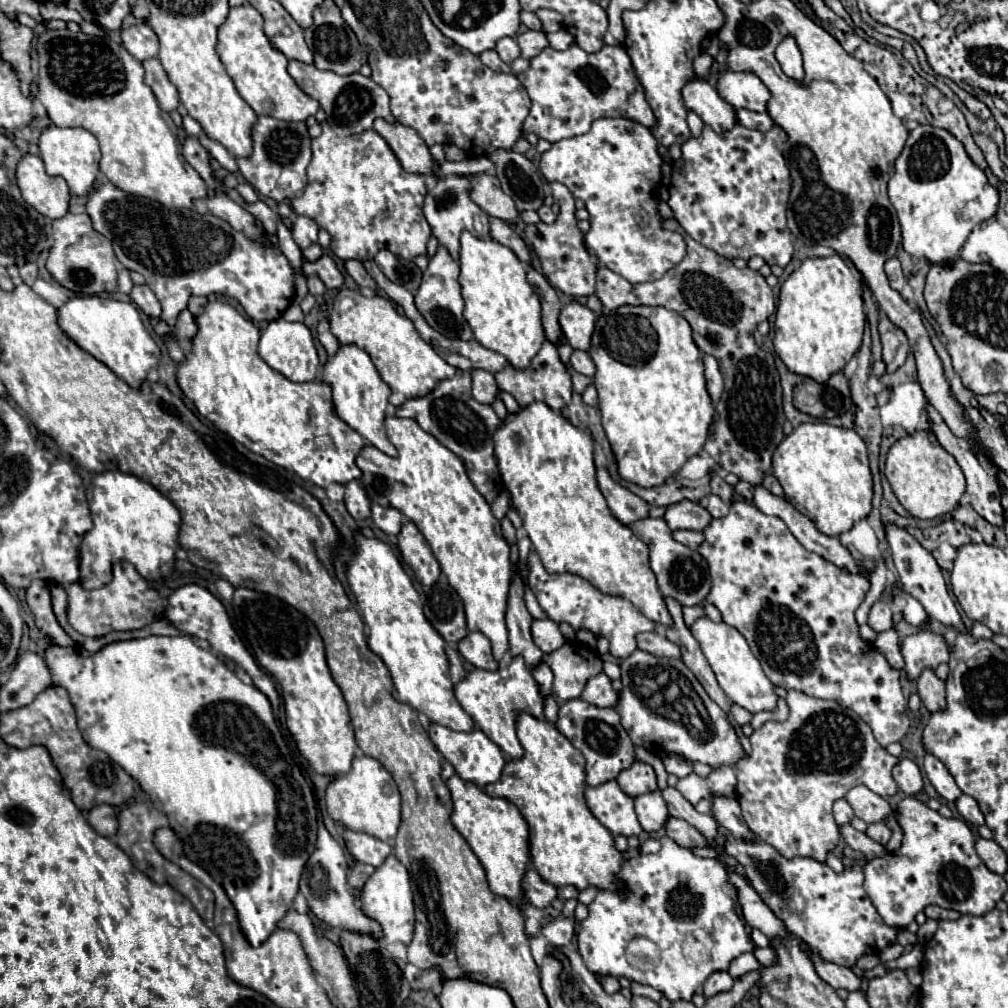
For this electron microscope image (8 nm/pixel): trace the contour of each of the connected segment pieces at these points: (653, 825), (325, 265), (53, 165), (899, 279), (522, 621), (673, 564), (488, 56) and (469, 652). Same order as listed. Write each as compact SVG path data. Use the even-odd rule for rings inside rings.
M660 790L636 796L634 806L636 806L636 814L640 816L640 824L646 832L660 830L666 824L668 816L670 816L666 800L662 798Z
M322 254L316 262L310 262L310 260L302 260L302 266L300 266L300 272L304 278L308 276L318 276L326 288L334 290L334 288L340 288L342 282L344 282L344 276L342 272L338 270L336 262L328 256L328 254Z
M48 126L42 136L40 136L40 158L46 164L46 172L50 176L62 176L70 192L74 196L88 196L92 190L96 176L100 174L100 146L94 134L90 134L84 128L58 128L58 126Z
M890 258L890 260L886 262L884 270L886 270L886 274L888 274L888 280L890 280L890 286L892 286L894 290L902 292L904 284L906 284L906 276L904 276L904 272L902 272L902 266L900 266L900 260L898 260L898 258Z
M518 568L510 584L510 598L508 598L508 610L506 610L506 626L508 626L508 638L510 638L508 652L510 656L522 656L528 668L532 668L534 662L542 660L542 650L532 642L530 624L532 624L532 616L524 602L524 580Z
M642 518L632 522L630 528L638 534L638 538L642 538L642 542L650 546L650 568L656 574L660 592L678 600L682 606L702 604L706 594L710 592L710 574L704 558L696 550L690 550L688 546L674 542L672 530L666 526L662 518Z
M486 50L486 54L480 54L480 60L482 60L486 66L490 66L492 70L498 70L498 72L504 72L504 74L512 74L510 64L506 64L506 62L498 56L496 50Z
M470 632L466 638L458 642L458 650L466 658L466 662L470 662L476 668L484 668L484 670L498 668L498 662L494 658L490 662L490 640L482 632Z

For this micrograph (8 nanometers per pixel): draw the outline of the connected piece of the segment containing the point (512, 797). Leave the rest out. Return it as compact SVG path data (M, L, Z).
M520 714L516 734L524 746L524 758L508 760L498 782L484 788L486 794L514 802L528 822L530 830L530 860L542 880L554 886L574 886L584 890L594 886L598 890L626 892L624 880L618 878L622 868L622 852L614 846L614 836L590 812L584 800L586 770L582 754L570 740L552 724L542 722L530 714Z

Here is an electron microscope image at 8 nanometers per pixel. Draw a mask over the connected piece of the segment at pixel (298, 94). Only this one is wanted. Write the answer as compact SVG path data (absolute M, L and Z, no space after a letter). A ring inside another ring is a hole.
M234 6L230 8L228 18L218 28L218 54L226 66L226 72L234 80L240 96L252 106L258 116L272 116L278 120L306 120L314 116L320 104L308 96L288 74L286 64L288 58L274 48L270 38L264 34L264 18L262 14L250 6Z

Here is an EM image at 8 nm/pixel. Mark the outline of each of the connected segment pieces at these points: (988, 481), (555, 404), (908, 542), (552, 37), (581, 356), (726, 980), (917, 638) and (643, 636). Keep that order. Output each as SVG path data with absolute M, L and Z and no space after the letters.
M930 420L930 430L936 434L938 442L956 458L960 464L964 476L966 476L966 494L970 494L970 504L972 508L986 518L994 526L1004 526L1004 516L1002 516L1002 506L1000 506L1000 486L996 478L992 478L976 458L976 454L970 448L962 448L958 444L958 438L952 434L948 424L942 422L932 422Z
M552 342L542 344L540 352L536 354L536 368L530 366L530 368L520 370L520 368L514 368L514 366L506 364L494 376L496 376L498 388L508 392L508 394L512 394L514 400L520 404L520 408L526 408L532 402L546 402L554 412L560 412L570 402L570 396L572 396L570 374L566 372L566 366L560 362L558 350L556 350L556 346Z
M892 522L886 524L886 540L888 540L888 546L890 546L890 552L892 552L892 558L894 558L894 564L896 564L896 570L900 574L900 580L902 580L902 586L904 590L914 596L924 608L926 612L936 618L938 622L946 624L946 626L954 626L958 628L960 632L966 632L964 626L962 626L962 620L960 620L960 614L946 590L946 582L942 578L942 570L940 566L936 564L934 556L912 536L906 532L906 528L902 526L896 526Z
M558 30L554 34L548 34L548 42L556 50L566 50L574 40L572 40L572 34L568 30Z
M574 350L574 352L572 352L572 358L570 358L570 364L572 364L572 368L574 368L576 372L586 374L586 376L594 376L596 366L594 366L594 362L592 362L592 358L590 358L588 352L584 352L584 350Z
M714 972L714 974L710 974L708 976L708 980L704 982L704 996L706 998L710 998L710 996L714 996L714 994L718 994L718 992L726 992L726 990L730 990L730 986L732 986L732 976L728 974L728 972Z
M930 630L904 638L900 650L910 678L918 678L924 668L936 668L940 662L948 662L950 658L946 636Z
M640 632L636 634L636 642L638 648L644 652L650 652L654 656L666 656L666 658L678 658L680 650L678 646L674 646L664 634L660 632Z

